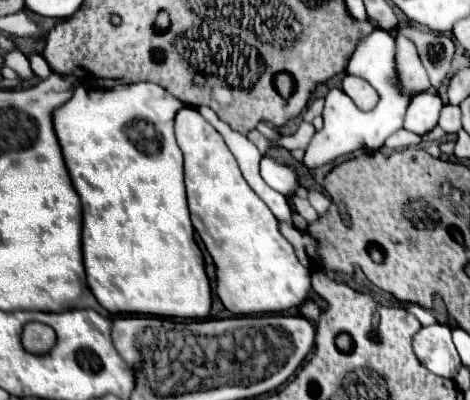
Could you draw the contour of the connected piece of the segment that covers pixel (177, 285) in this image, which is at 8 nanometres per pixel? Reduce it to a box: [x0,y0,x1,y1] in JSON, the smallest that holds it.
[54,82,212,318]

